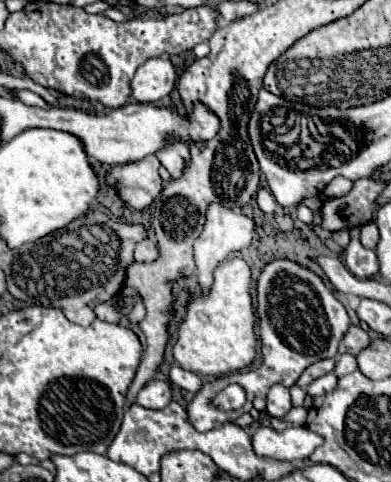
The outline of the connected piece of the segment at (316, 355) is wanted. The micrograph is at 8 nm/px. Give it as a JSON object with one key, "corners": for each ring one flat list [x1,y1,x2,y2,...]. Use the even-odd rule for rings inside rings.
{"corners":[[276,258,268,262,258,276,256,290,258,290,258,326,260,326,264,362,258,370,234,372,222,378,214,378,212,382,204,382,202,390,196,392,196,396,186,408,192,426,200,432,208,432,212,428,222,426,224,422,236,420,244,412,252,410,252,400,256,396,266,398,268,390,274,384,282,384,290,388,310,364,324,360,324,358,334,358,338,352,340,338,350,328,350,318,342,302,336,300,332,290,326,288,326,284,322,282,318,274,314,274,310,268,294,260],[230,382,236,382,246,388,248,402,240,410,234,410,234,412,220,412,218,408,208,406,210,398,218,394]]}

